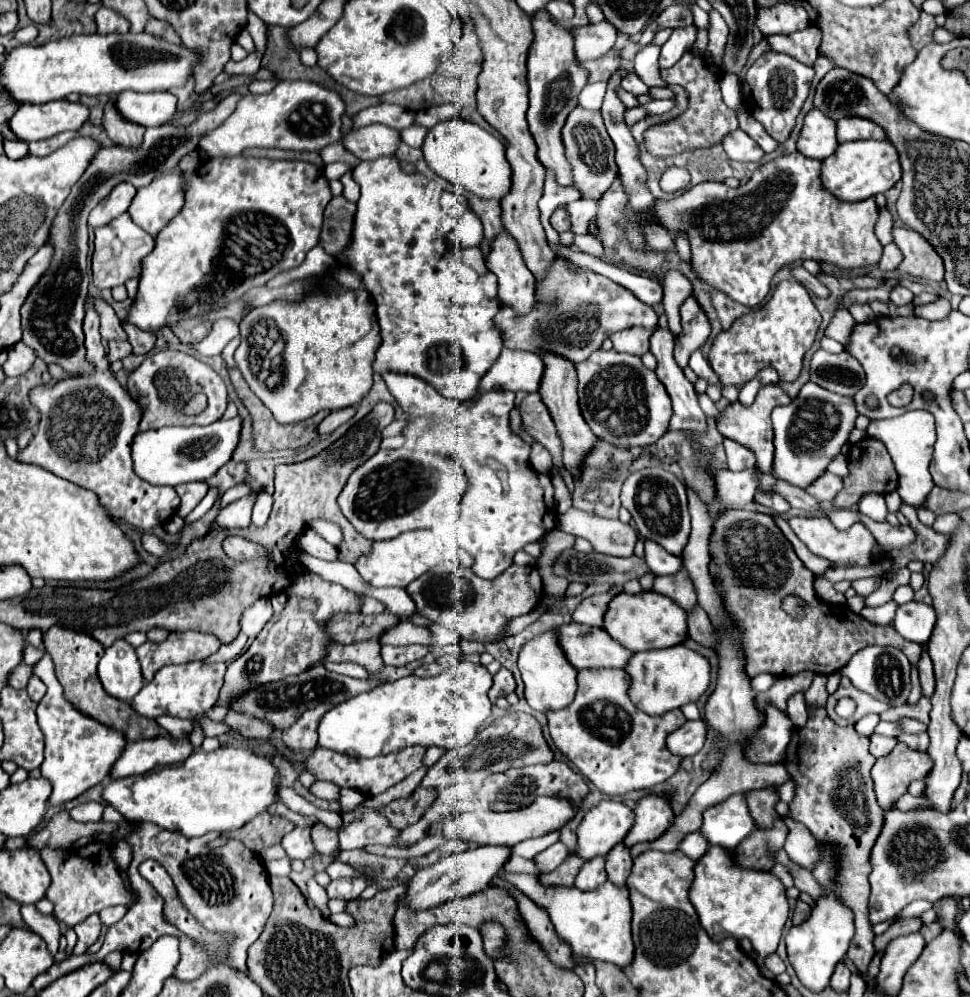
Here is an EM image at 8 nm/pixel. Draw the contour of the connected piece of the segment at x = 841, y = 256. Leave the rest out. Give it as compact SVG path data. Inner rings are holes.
M793 152L793 154L787 154L787 156L781 156L781 158L775 158L767 164L763 164L747 184L739 186L739 188L729 188L727 184L723 182L701 182L697 186L693 186L691 190L687 190L685 194L681 194L679 198L671 200L671 202L657 202L655 208L653 208L657 220L671 232L687 232L689 234L689 242L691 242L691 254L693 254L693 268L695 272L699 274L699 278L703 278L709 286L725 292L729 298L733 298L735 302L743 304L743 306L757 306L769 292L769 284L771 284L771 278L773 274L785 266L785 264L791 264L791 262L797 262L797 260L823 260L823 262L829 262L829 264L835 264L839 268L859 268L859 266L869 266L869 264L877 264L879 258L881 258L881 252L883 252L883 246L879 244L879 240L875 238L875 222L877 222L877 216L879 216L879 208L875 204L875 198L867 198L867 200L859 200L859 202L843 202L843 200L837 200L835 196L831 196L823 184L821 184L821 162L819 160L813 160L813 158L807 158L803 156L801 152Z

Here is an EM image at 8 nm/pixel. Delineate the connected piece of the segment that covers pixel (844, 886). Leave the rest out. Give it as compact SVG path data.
M825 708L807 710L809 718L803 728L795 728L785 752L785 768L795 782L795 798L789 802L787 816L801 822L817 840L819 846L835 846L837 872L833 876L831 890L853 912L855 936L851 940L847 958L857 966L861 974L867 972L875 954L873 930L869 922L867 898L869 898L869 854L881 832L885 810L877 804L871 780L871 768L875 756L869 752L869 738L855 730L855 724L835 724Z

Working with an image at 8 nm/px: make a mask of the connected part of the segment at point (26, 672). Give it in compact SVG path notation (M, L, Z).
M27 664L17 666L17 668L15 668L15 674L11 674L9 686L11 686L11 688L17 688L17 690L25 688L27 682L29 682L29 678L31 678L31 674L33 674L33 668L31 668L31 666L27 666Z

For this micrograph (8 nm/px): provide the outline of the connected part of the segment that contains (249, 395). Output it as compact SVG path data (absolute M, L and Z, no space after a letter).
M229 370L231 382L237 390L237 396L243 400L245 408L253 416L253 436L255 436L255 450L271 452L283 448L301 448L307 446L313 438L317 438L317 424L327 416L315 414L311 420L303 420L299 424L279 424L273 414L263 406L263 402L251 392L239 370Z

